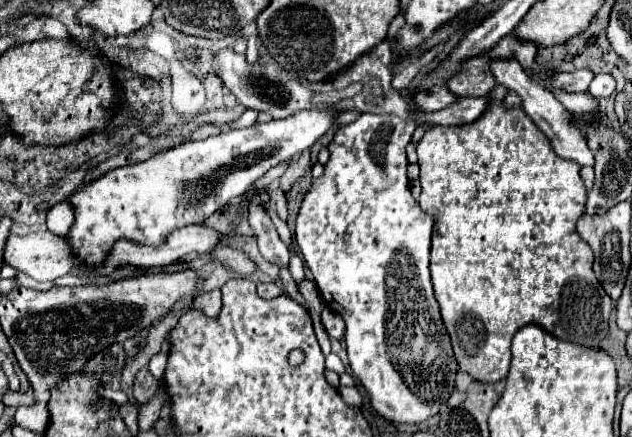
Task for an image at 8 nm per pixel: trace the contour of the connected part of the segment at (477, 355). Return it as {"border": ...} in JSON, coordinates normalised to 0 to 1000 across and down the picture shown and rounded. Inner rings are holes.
{"border":[[[783,195],[774,208],[774,240],[771,254],[748,281],[736,281],[726,291],[685,291],[679,295],[666,323],[660,327],[660,359],[663,359],[663,382],[666,382],[666,451],[663,451],[663,469],[669,474],[669,483],[679,483],[679,492],[688,497],[688,529],[685,529],[685,547],[682,547],[682,638],[685,638],[685,657],[688,657],[688,680],[695,689],[698,703],[698,721],[701,721],[701,739],[714,767],[714,785],[717,785],[717,803],[720,817],[726,826],[726,844],[739,849],[748,867],[761,872],[761,876],[783,876],[793,863],[802,858],[805,849],[805,831],[809,831],[809,776],[812,767],[837,744],[837,739],[850,739],[856,744],[862,757],[869,757],[872,767],[891,776],[891,780],[903,780],[903,785],[916,785],[916,789],[948,789],[951,776],[960,767],[964,748],[964,716],[967,716],[967,684],[960,680],[960,670],[954,666],[951,648],[941,638],[938,629],[938,574],[935,565],[929,565],[929,556],[922,556],[922,547],[916,547],[916,533],[910,529],[910,510],[916,501],[916,492],[926,487],[926,460],[929,460],[929,437],[922,423],[922,410],[916,400],[919,378],[910,368],[894,368],[884,364],[875,346],[872,346],[872,327],[869,318],[853,300],[853,291],[834,268],[834,259],[824,245],[805,245],[799,249],[796,227],[802,217],[802,199],[799,195]]]}

